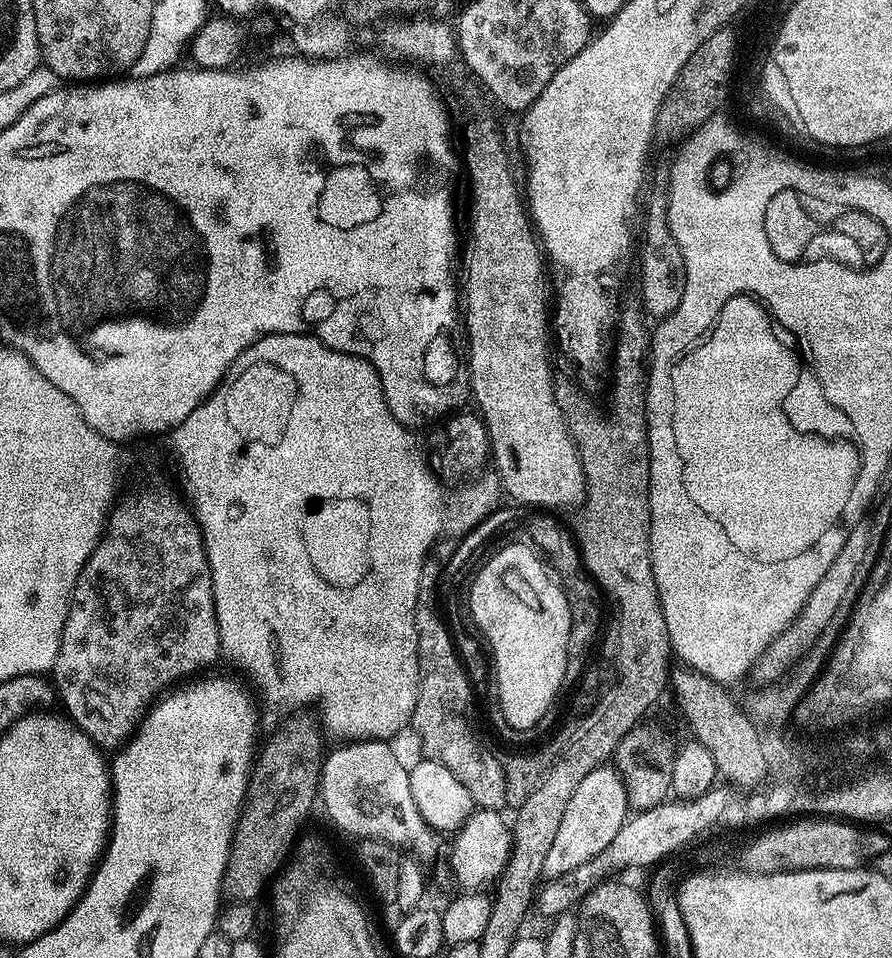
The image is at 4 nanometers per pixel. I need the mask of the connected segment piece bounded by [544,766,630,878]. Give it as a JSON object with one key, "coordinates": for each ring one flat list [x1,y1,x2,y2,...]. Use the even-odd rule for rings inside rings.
{"coordinates":[[612,766,590,770,590,774,582,778,578,790,574,790,574,798,570,798,566,814,562,814,558,834,554,837,550,851,546,853,544,876,561,876,570,870,578,870,578,866,582,866,582,862,590,862,590,858,603,856,606,846,614,842,614,834,622,830,629,816,630,805,623,776]]}

